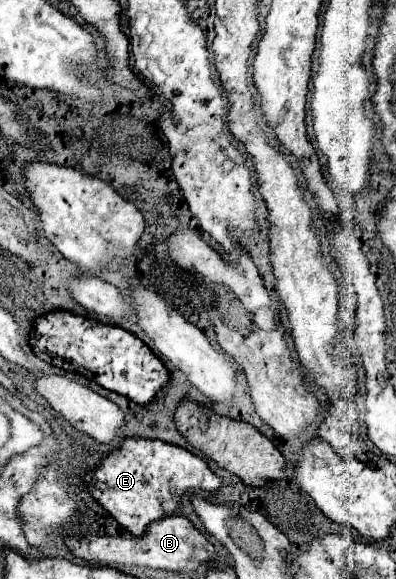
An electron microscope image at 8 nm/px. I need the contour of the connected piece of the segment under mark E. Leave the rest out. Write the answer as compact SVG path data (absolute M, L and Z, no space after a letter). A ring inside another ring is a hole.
M126 437L98 467L86 473L86 491L106 509L122 527L140 537L156 519L174 515L178 499L192 489L218 491L222 481L208 469L206 461L196 457L184 447L152 441L142 437Z

